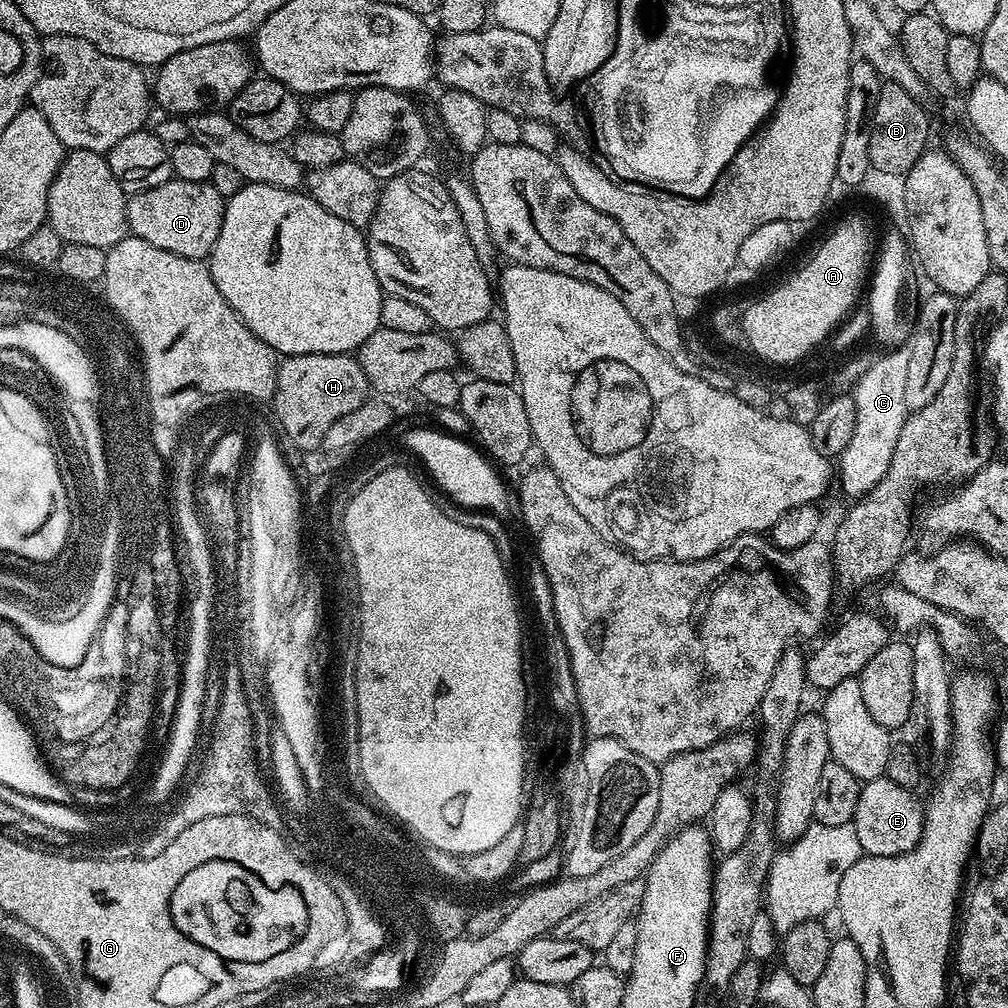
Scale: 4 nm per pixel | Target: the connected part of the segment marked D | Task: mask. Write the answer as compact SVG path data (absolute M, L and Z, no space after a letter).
M175 178L162 186L154 186L154 190L146 190L128 196L128 227L131 235L150 242L150 246L158 246L162 250L170 250L170 254L178 254L182 258L204 260L211 257L212 248L218 242L218 234L222 230L222 218L226 198L214 190L212 183L186 182Z

